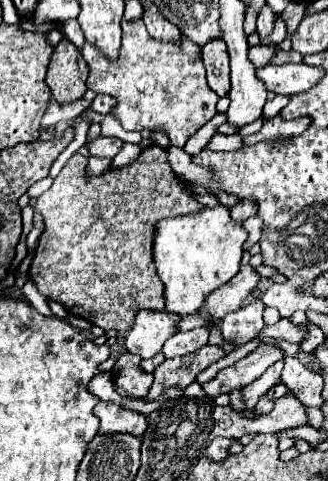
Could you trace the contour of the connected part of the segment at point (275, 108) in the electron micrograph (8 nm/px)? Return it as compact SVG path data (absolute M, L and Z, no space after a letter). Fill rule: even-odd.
M277 95L272 101L267 101L263 108L263 117L272 118L279 114L280 110L288 103L287 95Z

